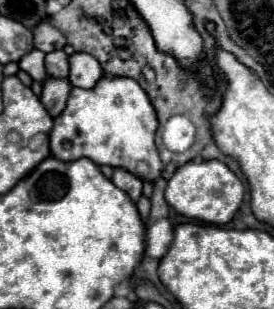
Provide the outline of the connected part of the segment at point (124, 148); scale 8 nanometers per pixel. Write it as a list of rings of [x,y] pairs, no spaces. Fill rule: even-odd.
[[[101,78],[93,90],[73,88],[67,108],[55,118],[49,134],[51,156],[61,162],[89,158],[97,166],[123,168],[141,180],[155,182],[161,176],[161,160],[155,148],[157,114],[147,94],[131,78]]]

